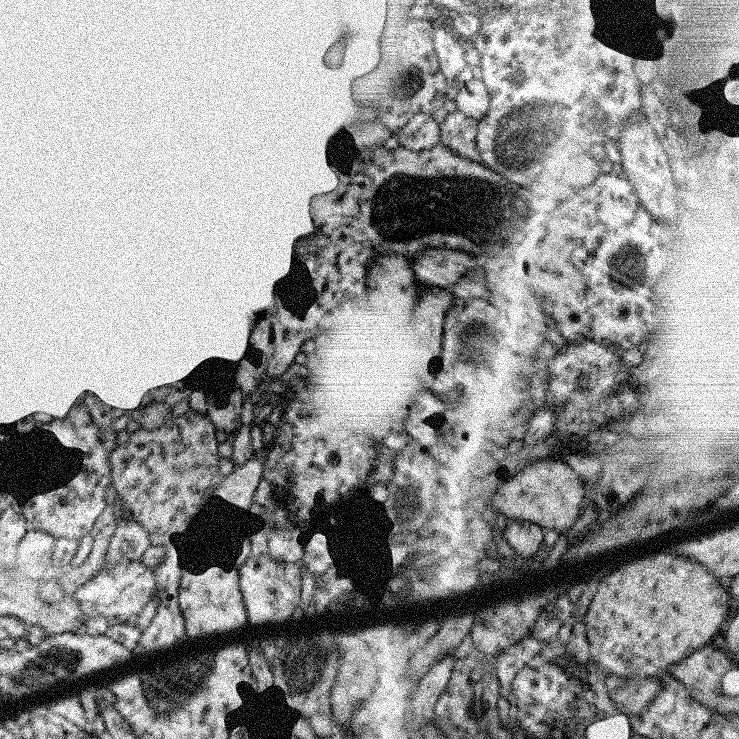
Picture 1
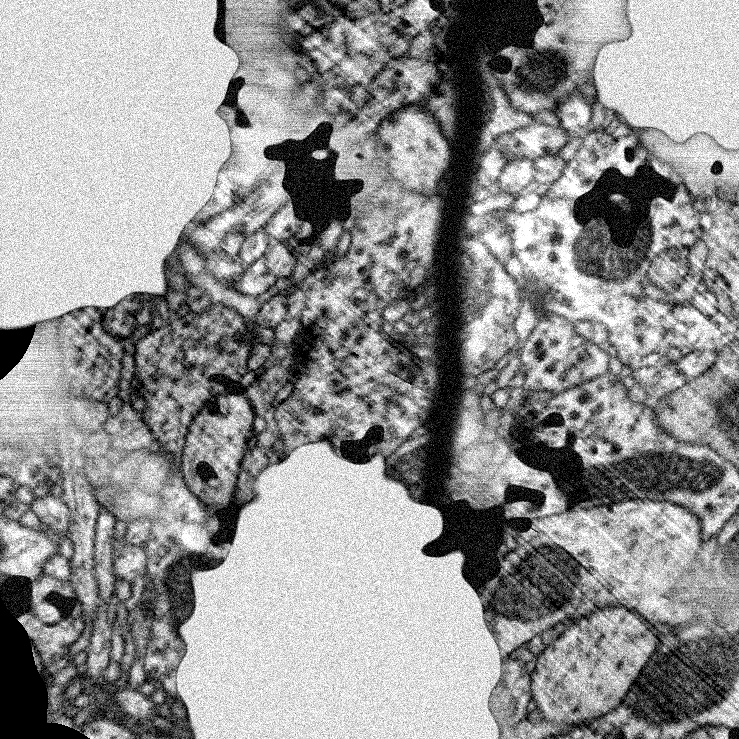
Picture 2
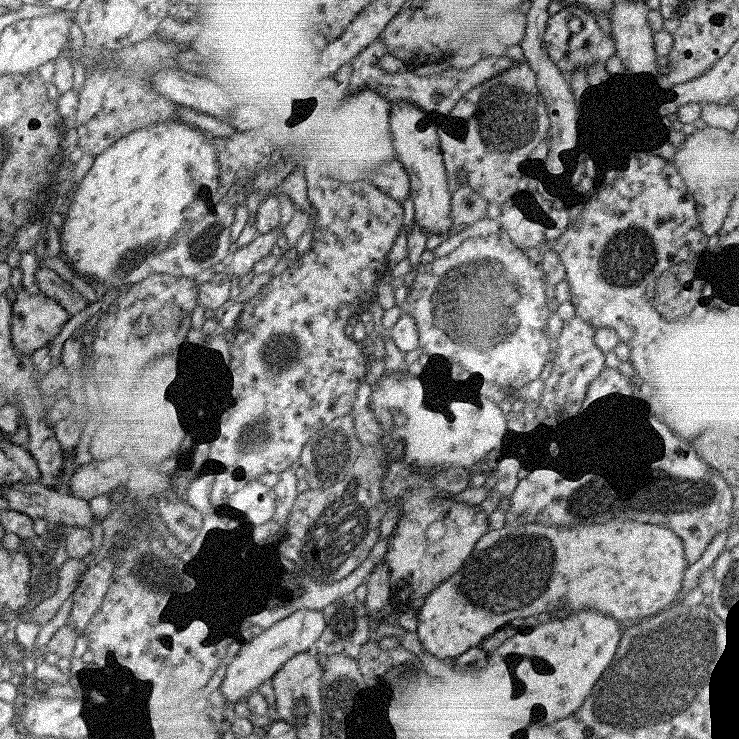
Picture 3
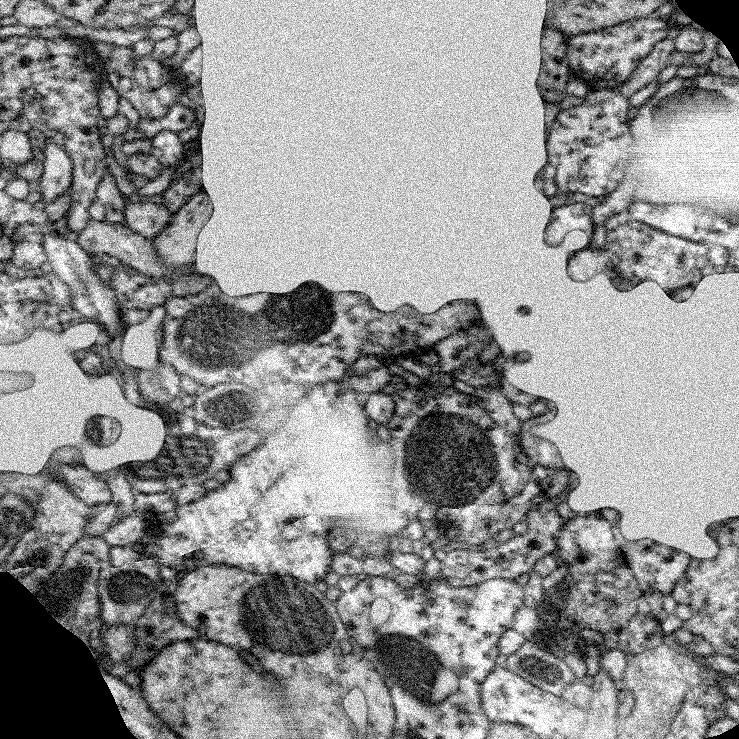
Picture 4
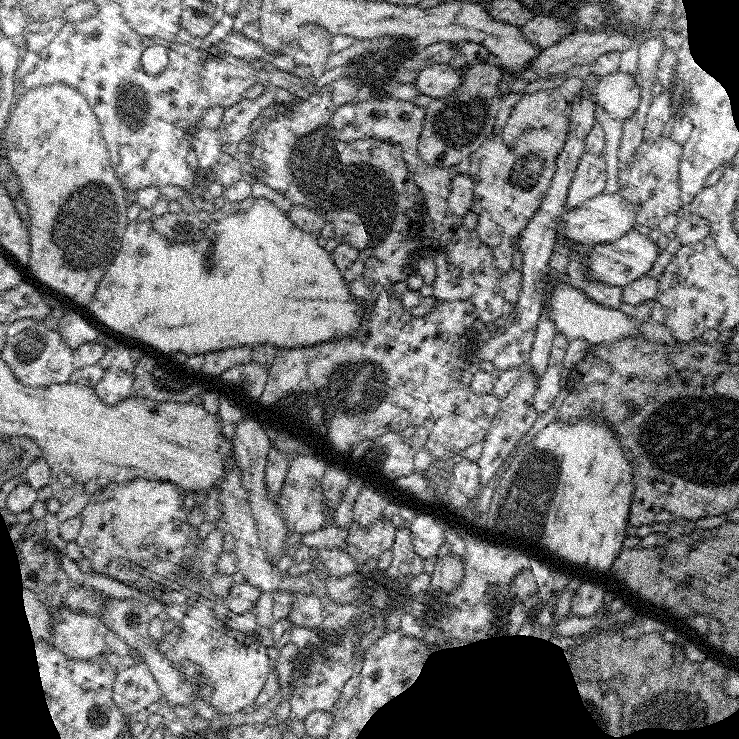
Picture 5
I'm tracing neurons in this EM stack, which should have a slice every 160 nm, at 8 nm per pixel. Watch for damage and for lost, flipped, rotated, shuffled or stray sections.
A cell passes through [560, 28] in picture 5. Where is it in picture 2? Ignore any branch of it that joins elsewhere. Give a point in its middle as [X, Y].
[573, 112]

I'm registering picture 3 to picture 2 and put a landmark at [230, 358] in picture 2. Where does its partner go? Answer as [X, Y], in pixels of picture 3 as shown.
[176, 331]

